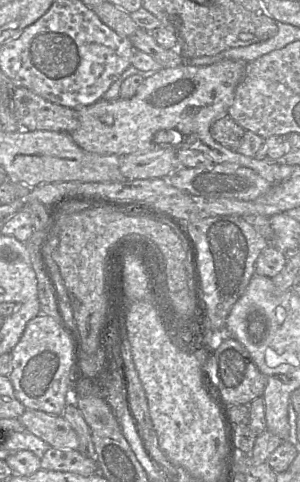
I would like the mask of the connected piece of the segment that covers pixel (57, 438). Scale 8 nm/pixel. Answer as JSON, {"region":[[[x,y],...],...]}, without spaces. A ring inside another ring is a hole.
{"region":[[[26,409],[19,417],[25,429],[50,446],[78,450],[79,439],[63,415],[51,415],[41,410]]]}

